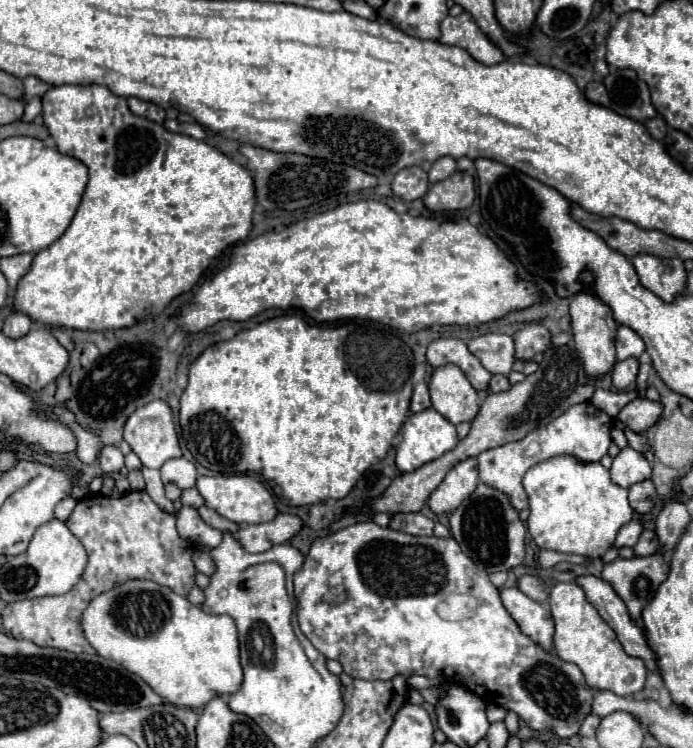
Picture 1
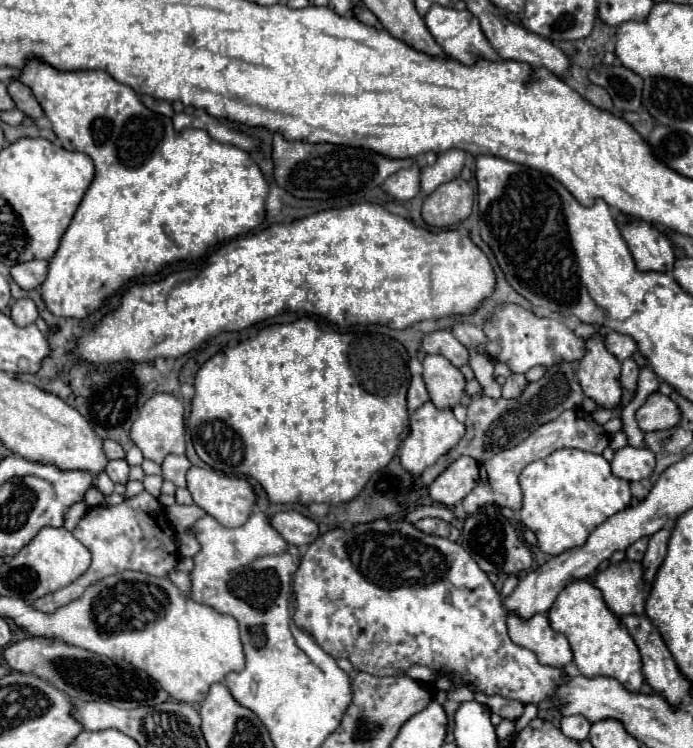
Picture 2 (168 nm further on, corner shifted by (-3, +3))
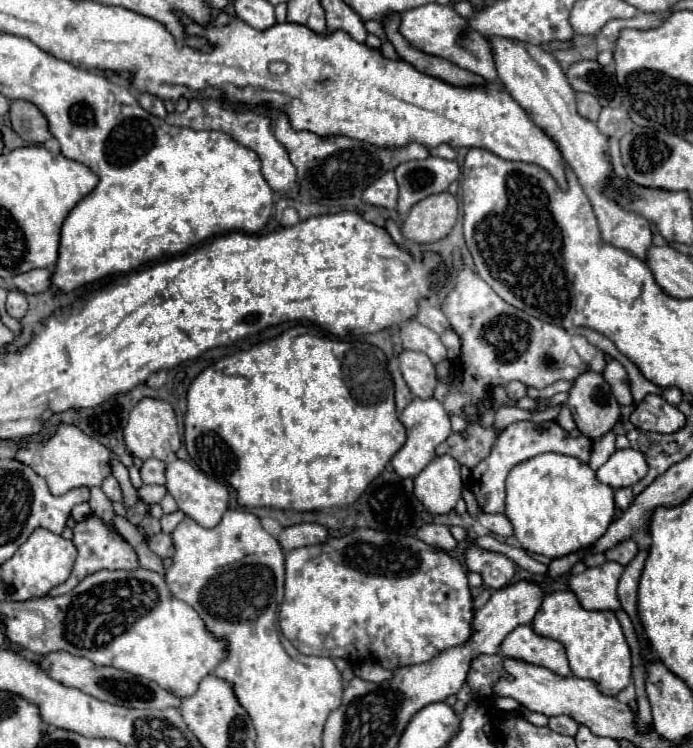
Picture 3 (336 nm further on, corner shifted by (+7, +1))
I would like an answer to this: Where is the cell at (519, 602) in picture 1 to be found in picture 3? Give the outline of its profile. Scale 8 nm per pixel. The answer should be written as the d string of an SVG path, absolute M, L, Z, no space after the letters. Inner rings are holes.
M529 625L515 627L503 641L501 653L507 659L519 659L525 663L541 665L557 675L571 675L565 647L549 637L537 635Z

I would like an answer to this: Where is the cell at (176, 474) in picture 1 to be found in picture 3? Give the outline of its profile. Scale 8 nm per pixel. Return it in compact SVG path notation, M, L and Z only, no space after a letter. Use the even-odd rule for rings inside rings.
M159 459L143 461L143 467L141 467L143 485L153 485L153 483L165 485L165 469L167 469L165 461L159 461Z

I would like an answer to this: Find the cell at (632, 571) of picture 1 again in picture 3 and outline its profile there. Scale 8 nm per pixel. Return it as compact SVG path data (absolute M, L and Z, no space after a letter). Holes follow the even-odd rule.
M607 561L601 567L593 567L579 575L571 575L569 589L589 611L617 611L621 609L617 599L617 583L621 573L623 565Z

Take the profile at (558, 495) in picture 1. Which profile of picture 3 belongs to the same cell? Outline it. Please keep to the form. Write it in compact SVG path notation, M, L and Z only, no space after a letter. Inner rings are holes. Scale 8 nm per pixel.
M543 453L515 465L507 475L505 503L507 503L505 515L511 519L515 537L519 539L521 547L531 553L547 555L551 559L595 543L607 531L609 523L615 517L615 491L609 485L603 485L587 463L579 461L577 457L569 457L561 453Z

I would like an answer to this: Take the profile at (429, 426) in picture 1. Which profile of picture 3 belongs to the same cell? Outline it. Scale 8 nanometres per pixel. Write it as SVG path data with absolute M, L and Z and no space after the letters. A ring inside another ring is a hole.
M413 399L403 413L399 415L399 421L405 425L407 429L407 441L405 445L393 455L391 465L395 469L397 475L401 477L417 477L435 457L435 447L439 443L443 443L449 435L451 435L451 423L449 423L449 413L445 411L443 403L439 403L437 399Z

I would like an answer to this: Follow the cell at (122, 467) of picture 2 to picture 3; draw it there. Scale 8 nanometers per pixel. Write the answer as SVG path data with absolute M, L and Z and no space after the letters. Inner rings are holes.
M113 475L105 477L101 489L103 489L103 493L105 493L111 501L121 501L121 489L119 489L119 483L117 483L117 479L115 479Z

